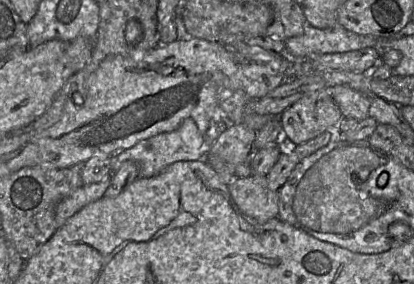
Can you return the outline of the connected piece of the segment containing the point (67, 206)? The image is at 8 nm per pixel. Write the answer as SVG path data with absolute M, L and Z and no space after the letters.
M113 173L105 177L102 181L92 184L83 184L69 196L61 200L55 211L55 226L62 227L65 222L81 210L84 206L92 203L104 196L105 190L111 183Z

